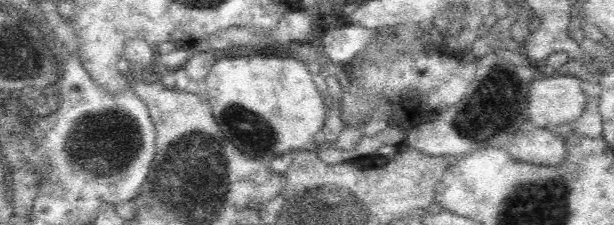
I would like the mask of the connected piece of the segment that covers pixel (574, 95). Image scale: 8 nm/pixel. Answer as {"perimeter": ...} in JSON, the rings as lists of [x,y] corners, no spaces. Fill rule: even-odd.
{"perimeter":[[[552,75],[552,77],[536,77],[530,83],[528,95],[526,95],[526,115],[528,115],[528,127],[544,127],[554,129],[554,125],[562,123],[574,123],[586,107],[586,93],[582,89],[582,83],[578,77],[570,75]]]}

